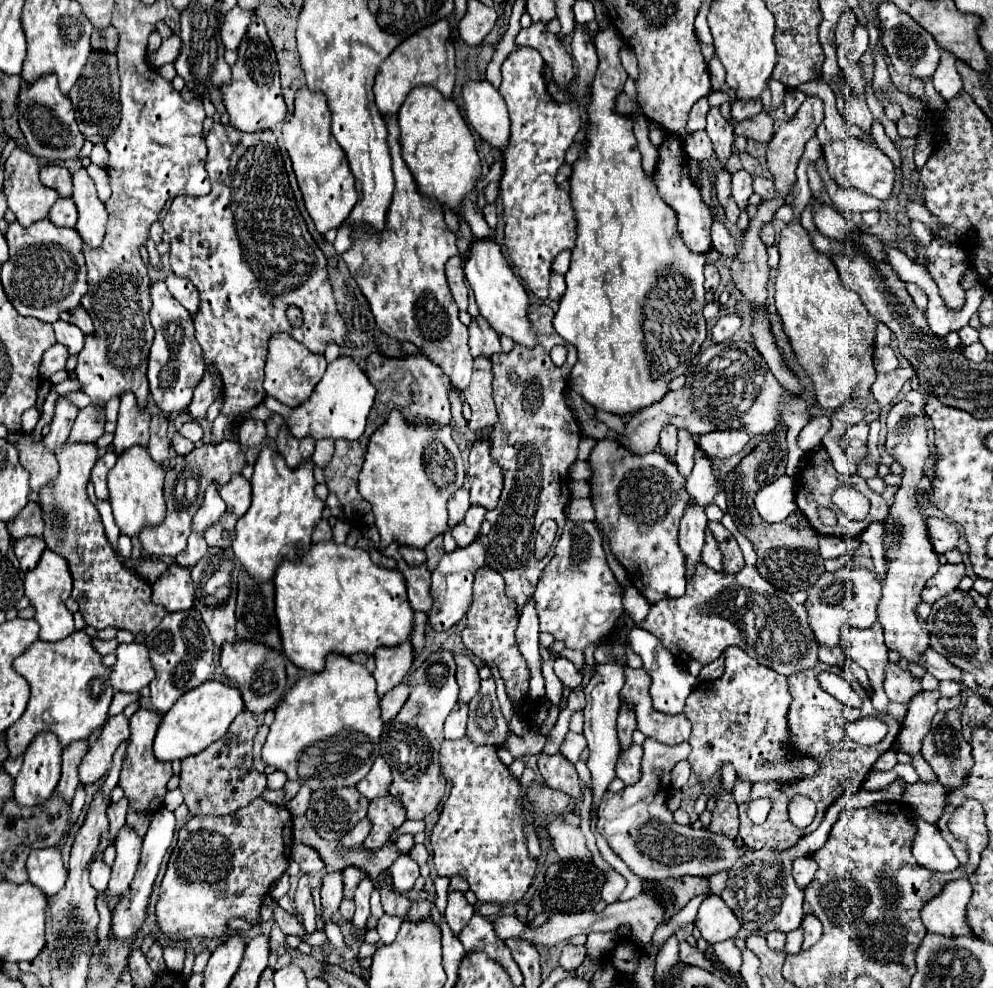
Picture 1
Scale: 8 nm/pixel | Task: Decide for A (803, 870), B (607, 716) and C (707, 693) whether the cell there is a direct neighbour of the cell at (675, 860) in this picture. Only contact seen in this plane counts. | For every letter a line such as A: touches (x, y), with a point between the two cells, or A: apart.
A: apart
B: touches (600, 802)
C: touches (691, 749)

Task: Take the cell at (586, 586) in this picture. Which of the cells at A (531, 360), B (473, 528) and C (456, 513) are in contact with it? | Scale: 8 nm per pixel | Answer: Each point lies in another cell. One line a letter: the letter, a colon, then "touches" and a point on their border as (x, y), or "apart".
A: touches (541, 572)
B: apart
C: apart

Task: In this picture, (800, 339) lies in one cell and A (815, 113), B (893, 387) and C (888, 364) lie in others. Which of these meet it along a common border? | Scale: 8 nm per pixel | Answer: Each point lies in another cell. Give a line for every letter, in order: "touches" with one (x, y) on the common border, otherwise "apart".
A: touches (800, 159)
B: touches (872, 385)
C: touches (873, 360)

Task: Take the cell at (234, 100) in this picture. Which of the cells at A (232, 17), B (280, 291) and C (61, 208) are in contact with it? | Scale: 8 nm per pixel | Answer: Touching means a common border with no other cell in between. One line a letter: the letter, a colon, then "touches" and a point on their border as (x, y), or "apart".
A: touches (245, 32)
B: touches (248, 132)
C: apart

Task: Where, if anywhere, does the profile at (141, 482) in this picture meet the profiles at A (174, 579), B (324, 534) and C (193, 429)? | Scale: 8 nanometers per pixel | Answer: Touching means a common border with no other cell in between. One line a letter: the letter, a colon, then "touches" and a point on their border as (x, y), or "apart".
A: apart
B: apart
C: apart

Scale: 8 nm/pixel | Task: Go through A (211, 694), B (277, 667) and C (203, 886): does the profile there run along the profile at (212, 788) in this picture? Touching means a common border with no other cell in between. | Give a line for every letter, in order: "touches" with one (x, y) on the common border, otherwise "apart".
A: touches (215, 740)
B: touches (249, 712)
C: touches (225, 814)

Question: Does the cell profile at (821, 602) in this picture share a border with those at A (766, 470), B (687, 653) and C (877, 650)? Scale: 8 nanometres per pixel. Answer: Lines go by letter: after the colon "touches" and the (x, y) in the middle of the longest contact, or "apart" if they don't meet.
A: touches (816, 581)
B: touches (809, 625)
C: touches (855, 627)

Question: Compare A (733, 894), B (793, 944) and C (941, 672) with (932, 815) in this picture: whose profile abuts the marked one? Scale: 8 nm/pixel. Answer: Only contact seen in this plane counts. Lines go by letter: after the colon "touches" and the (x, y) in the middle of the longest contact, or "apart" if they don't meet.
A: touches (901, 792)
B: apart
C: apart

